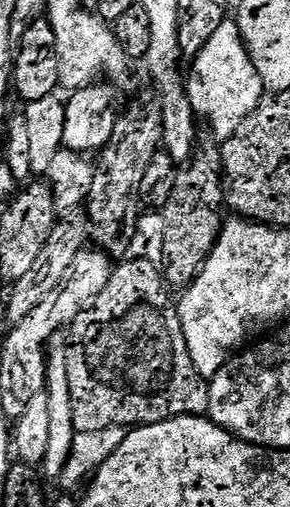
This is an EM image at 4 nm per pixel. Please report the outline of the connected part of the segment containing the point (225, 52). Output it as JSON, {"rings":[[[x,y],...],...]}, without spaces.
{"rings":[[[226,19],[191,61],[186,93],[197,117],[206,118],[215,143],[221,144],[235,133],[263,101],[266,89],[254,69],[242,40],[237,21]]]}

